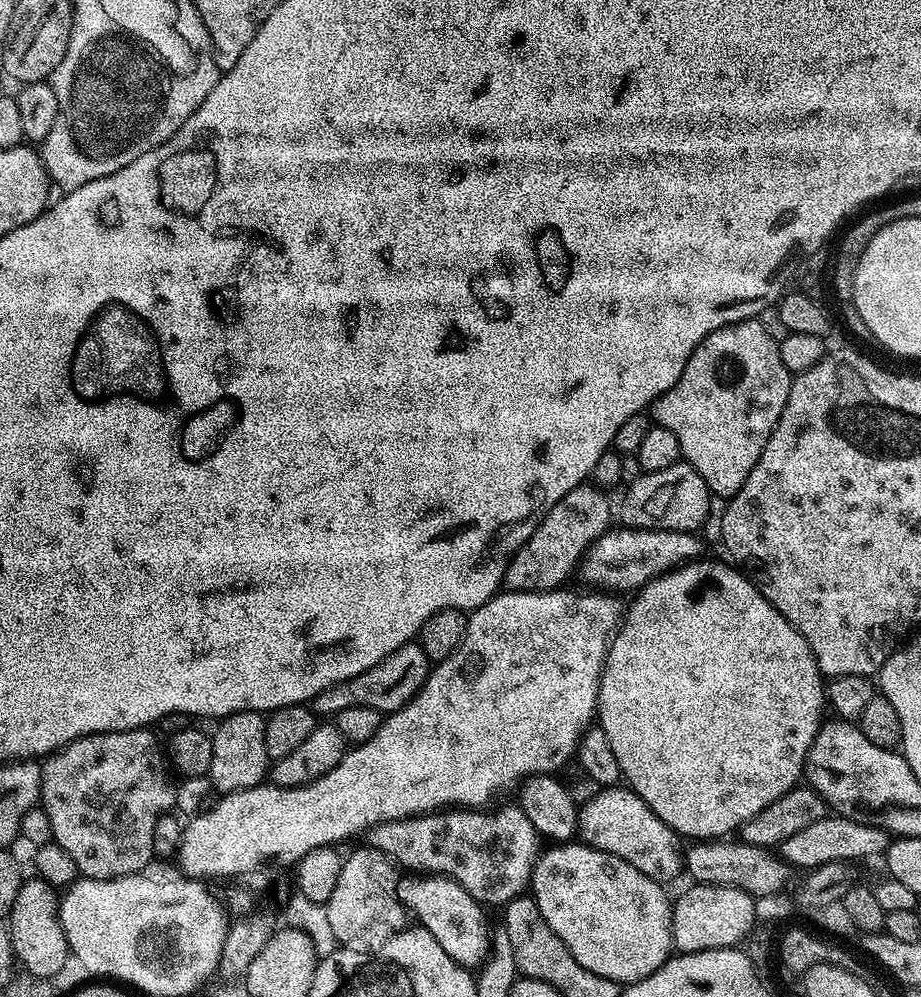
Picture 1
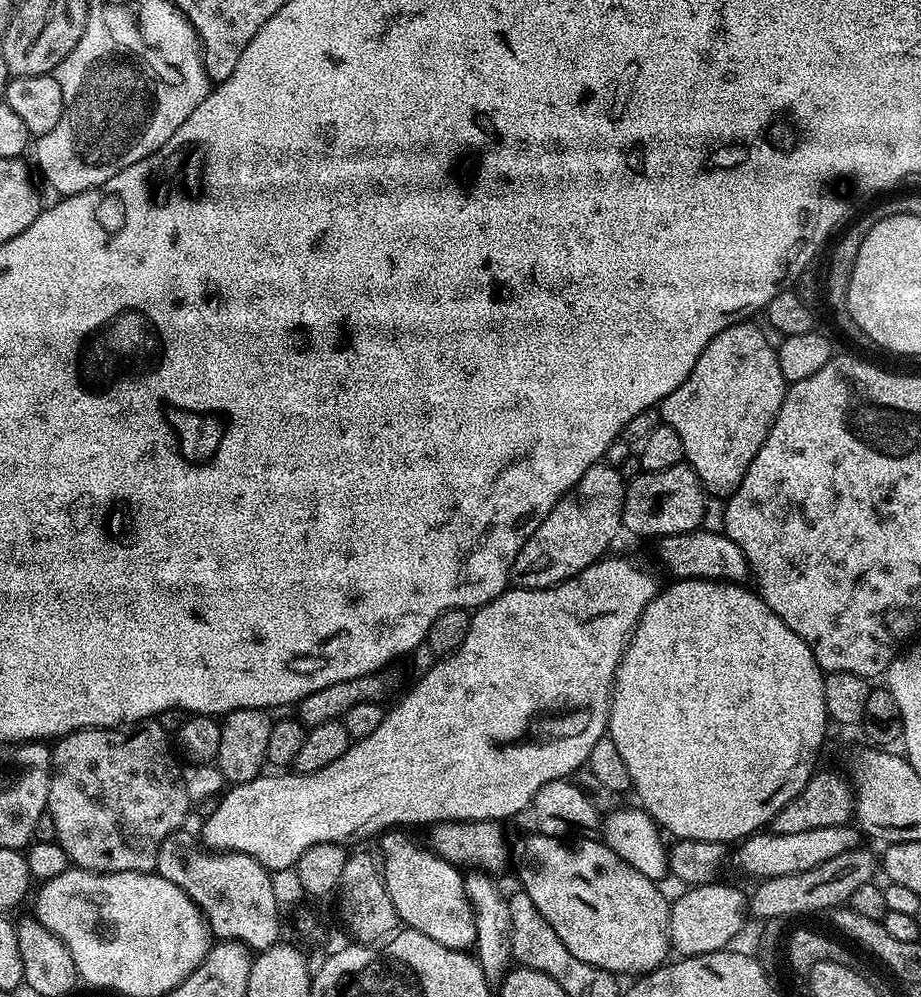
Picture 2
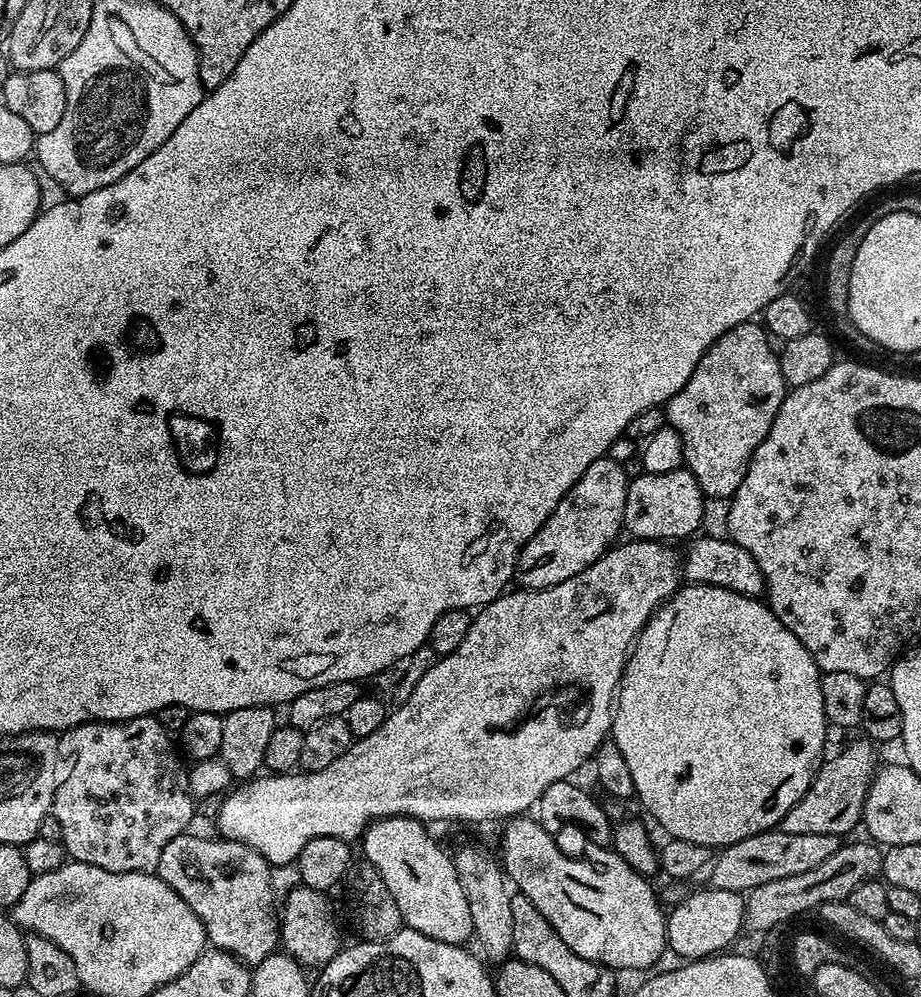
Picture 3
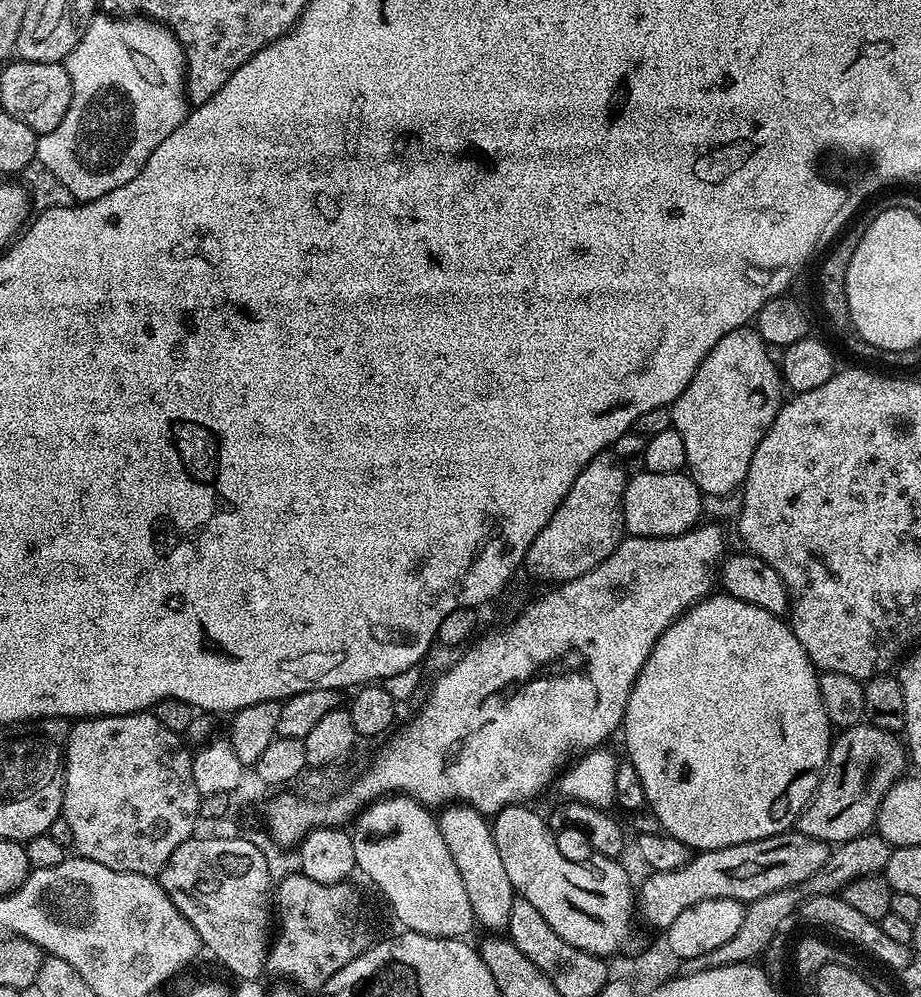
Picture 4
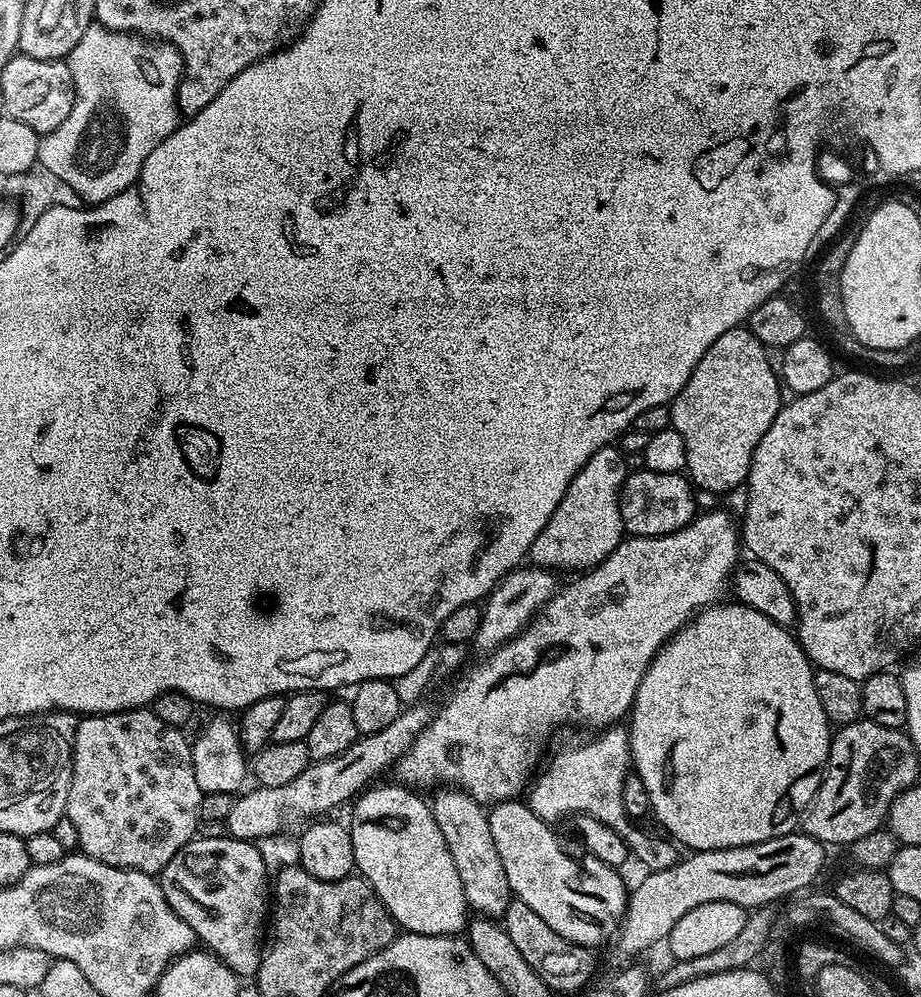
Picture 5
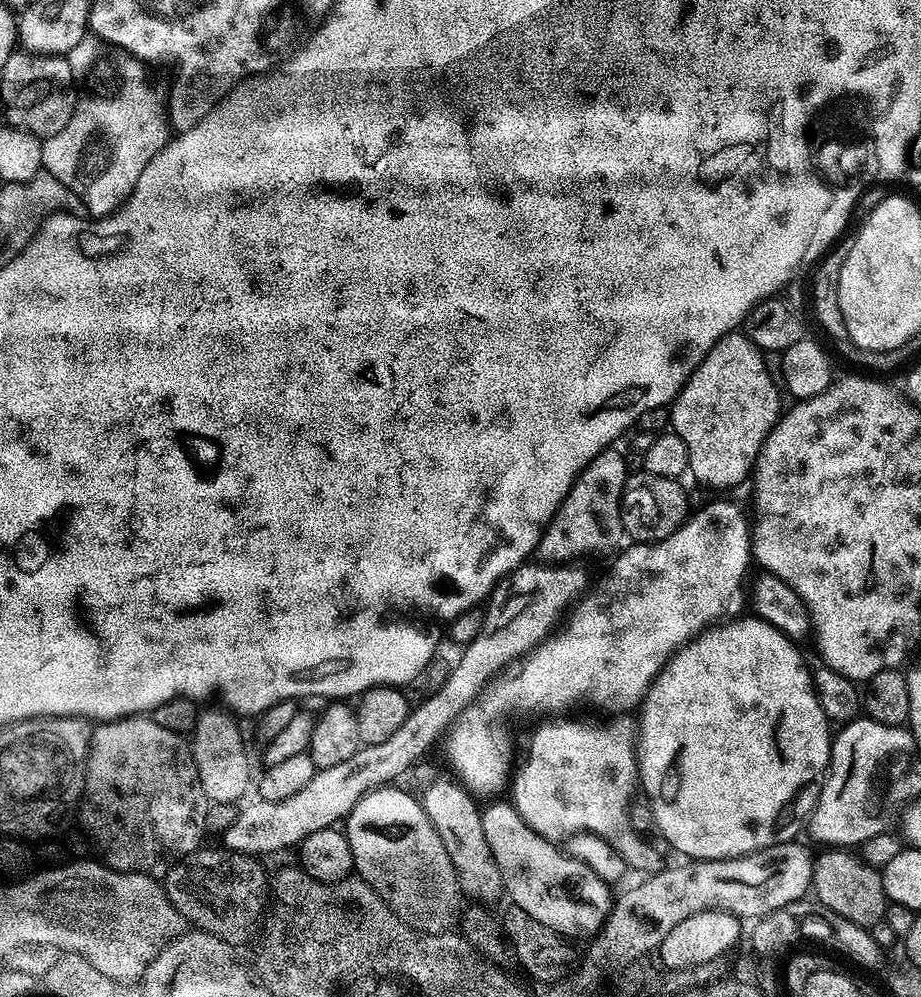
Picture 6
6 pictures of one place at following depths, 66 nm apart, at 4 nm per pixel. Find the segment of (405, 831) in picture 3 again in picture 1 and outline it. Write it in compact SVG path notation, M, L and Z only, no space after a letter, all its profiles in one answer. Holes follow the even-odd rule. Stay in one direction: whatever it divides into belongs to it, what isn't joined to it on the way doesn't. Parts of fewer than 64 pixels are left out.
M404 874L395 883L395 893L405 909L413 917L416 915L415 923L434 934L438 946L442 946L457 964L483 964L490 947L490 927L484 921L485 909L457 880L437 874Z

